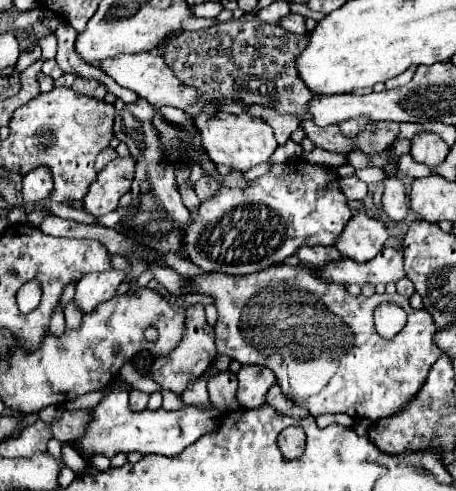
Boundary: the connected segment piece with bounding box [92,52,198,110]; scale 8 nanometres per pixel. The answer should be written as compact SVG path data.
M156 52L118 54L118 58L108 58L106 62L94 62L92 66L98 66L102 72L106 72L110 78L114 78L122 88L136 92L138 96L146 98L156 108L174 106L174 108L186 110L188 104L194 104L198 100L198 90L190 88L190 86L180 86L180 80L172 74L172 70L164 64L162 56Z

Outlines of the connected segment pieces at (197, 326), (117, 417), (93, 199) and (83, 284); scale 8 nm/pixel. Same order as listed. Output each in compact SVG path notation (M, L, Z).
M194 304L186 310L186 332L182 342L178 344L178 348L168 356L168 358L158 358L156 362L152 362L150 374L152 380L156 380L164 390L172 390L176 394L182 394L182 390L196 378L200 378L210 364L214 362L216 356L216 346L214 346L214 330L208 326L206 316L204 316L204 306L202 304Z
M124 388L112 390L92 412L92 422L88 424L86 436L74 442L74 448L84 458L92 458L94 454L106 454L112 458L118 452L140 452L140 454L164 454L174 456L182 452L186 446L194 444L208 432L218 428L218 412L210 408L198 406L182 406L180 410L142 410L132 412L129 406L129 391Z
M116 158L110 162L102 172L98 172L98 178L90 184L88 194L82 198L84 210L92 216L102 216L112 210L116 210L118 200L122 194L130 192L134 176L134 158Z
M106 270L102 274L86 274L86 278L80 278L76 284L76 296L74 302L80 306L84 314L92 312L98 304L110 300L118 286L124 282L126 272L124 270Z

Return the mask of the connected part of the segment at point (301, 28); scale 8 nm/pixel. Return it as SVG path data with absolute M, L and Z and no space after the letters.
M290 12L288 16L284 16L284 18L280 20L280 26L282 26L284 30L288 30L288 32L296 32L296 34L304 34L304 32L306 32L304 16L294 14L294 12Z

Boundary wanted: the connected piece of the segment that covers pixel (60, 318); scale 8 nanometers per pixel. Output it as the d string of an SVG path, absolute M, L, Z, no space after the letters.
M58 304L58 306L56 306L56 310L54 310L54 314L52 314L52 320L50 320L48 330L50 330L52 334L60 336L60 334L64 332L64 328L66 328L66 324L64 324L64 312L62 312L62 306Z

